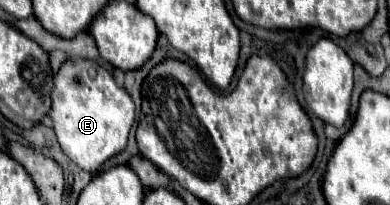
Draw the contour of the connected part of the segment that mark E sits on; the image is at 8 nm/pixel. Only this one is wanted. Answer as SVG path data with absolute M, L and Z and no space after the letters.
M66 61L54 77L50 119L62 151L84 171L96 173L104 161L126 149L134 123L134 101L114 77L94 61Z

